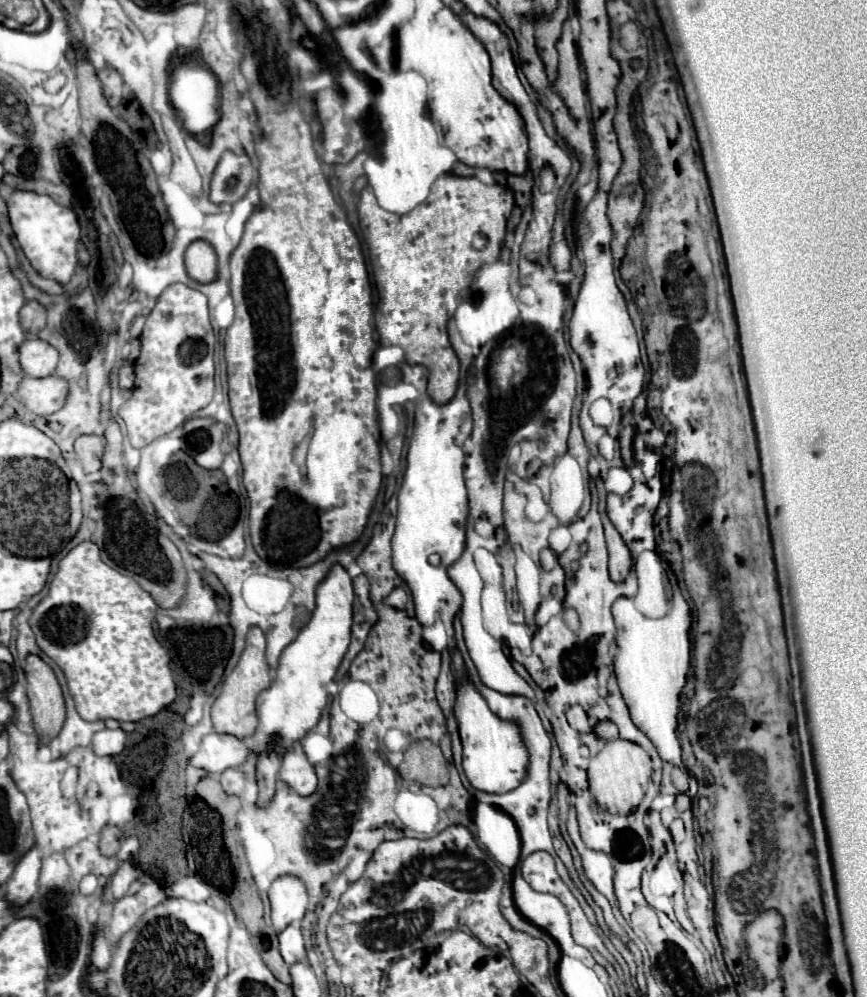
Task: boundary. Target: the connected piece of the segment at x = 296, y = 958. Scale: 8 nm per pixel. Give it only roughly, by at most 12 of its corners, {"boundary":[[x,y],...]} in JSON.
{"boundary":[[299,924],[279,934],[279,950],[291,966],[307,962]]}

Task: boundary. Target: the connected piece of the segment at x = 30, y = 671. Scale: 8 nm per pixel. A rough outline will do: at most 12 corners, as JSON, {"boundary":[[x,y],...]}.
{"boundary":[[25,658],[27,698],[37,734],[55,736],[65,702],[55,672]]}

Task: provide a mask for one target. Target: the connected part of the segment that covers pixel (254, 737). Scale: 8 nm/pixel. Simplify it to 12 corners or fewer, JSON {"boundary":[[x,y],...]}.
{"boundary":[[331,568],[309,624],[257,698],[247,746],[283,756],[317,726],[351,640],[353,586]]}

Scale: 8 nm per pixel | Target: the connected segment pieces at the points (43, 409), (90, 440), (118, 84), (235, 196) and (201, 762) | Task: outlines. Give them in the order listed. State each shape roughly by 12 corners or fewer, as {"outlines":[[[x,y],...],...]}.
{"outlines":[[[57,374],[25,376],[15,398],[39,416],[65,404],[69,386]],[[99,436],[75,442],[85,472],[101,468],[103,442]],[[105,66],[97,74],[105,96],[119,94],[123,80],[115,68]],[[225,152],[209,198],[235,204],[253,182],[251,158]],[[211,732],[189,758],[195,768],[221,774],[241,766],[243,740]]]}

